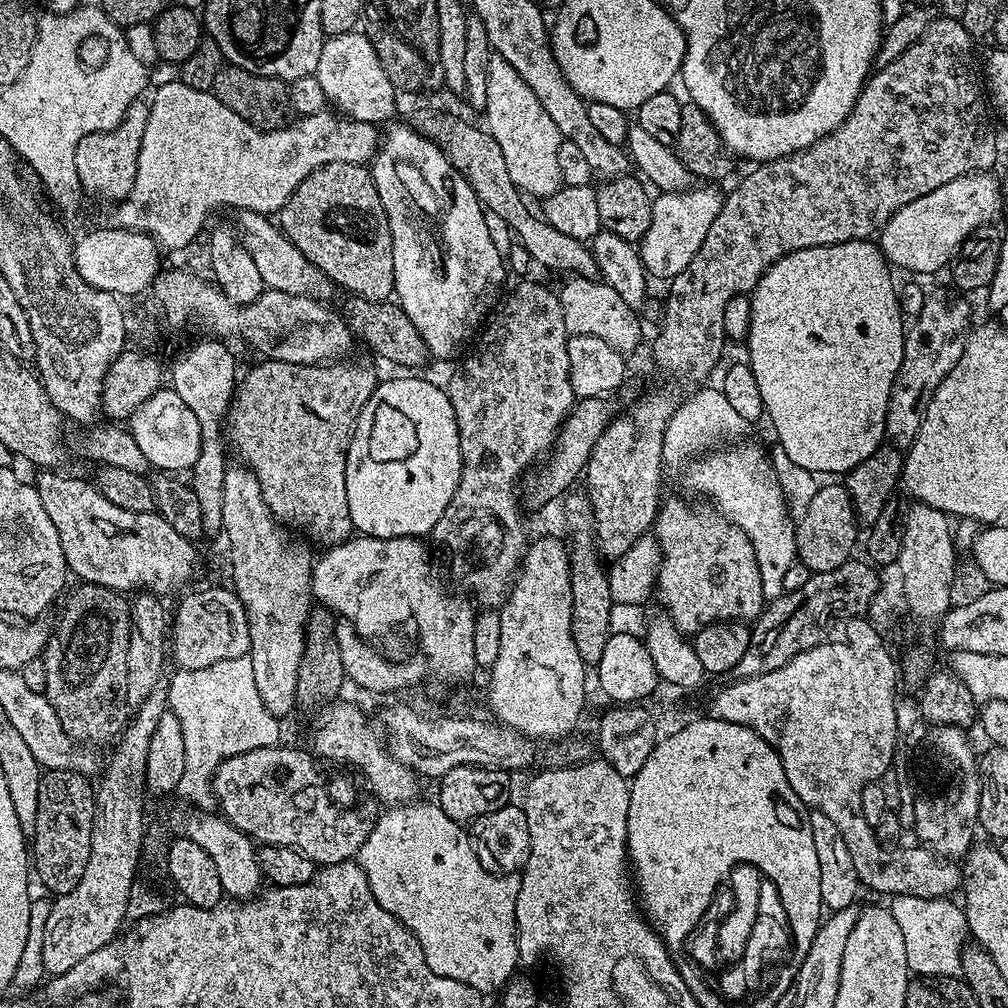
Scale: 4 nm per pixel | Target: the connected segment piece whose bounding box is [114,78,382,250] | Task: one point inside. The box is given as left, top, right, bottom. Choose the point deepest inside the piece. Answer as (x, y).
(196, 153)

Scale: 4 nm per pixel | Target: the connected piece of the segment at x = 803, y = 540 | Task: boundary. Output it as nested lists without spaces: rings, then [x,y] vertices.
[[[843,483],[817,487],[806,514],[796,521],[796,554],[810,572],[829,572],[853,559],[858,521],[852,499]]]

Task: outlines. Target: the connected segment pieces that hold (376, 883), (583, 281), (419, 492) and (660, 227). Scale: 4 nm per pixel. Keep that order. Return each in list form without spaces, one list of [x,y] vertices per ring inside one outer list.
[[[420,803],[398,804],[384,810],[381,816],[379,813],[378,819],[373,823],[370,834],[366,838],[366,842],[362,842],[360,847],[358,853],[360,869],[364,871],[366,878],[370,882],[370,890],[374,894],[378,906],[382,906],[382,910],[390,910],[390,914],[397,916],[412,931],[414,938],[418,938],[418,942],[422,946],[422,954],[426,954],[426,966],[430,966],[430,970],[434,970],[434,974],[438,974],[442,978],[454,978],[454,982],[462,982],[481,994],[489,994],[488,992],[496,991],[499,993],[513,979],[512,971],[515,970],[516,964],[518,965],[520,960],[520,951],[516,948],[516,903],[518,902],[520,877],[516,874],[487,872],[478,858],[476,848],[472,844],[469,829],[465,825],[451,820],[440,809],[439,803]]]
[[[573,275],[565,280],[568,281],[565,282],[564,289],[559,289],[558,295],[569,336],[590,334],[590,338],[602,338],[602,342],[614,346],[614,350],[619,352],[620,344],[628,344],[628,354],[635,353],[641,347],[642,340],[632,340],[632,324],[642,324],[641,317],[632,308],[626,306],[626,302],[622,302],[622,298],[618,298],[618,290],[614,290],[609,284],[603,283],[599,279],[587,280],[586,277]]]
[[[400,374],[397,380],[381,379],[376,388],[372,391],[370,402],[362,410],[362,414],[356,423],[354,438],[350,442],[350,450],[346,458],[346,502],[350,506],[350,518],[353,529],[357,533],[374,538],[402,538],[410,536],[413,538],[424,538],[431,533],[432,528],[442,518],[446,506],[450,506],[450,498],[458,490],[460,481],[460,435],[458,434],[458,422],[454,414],[454,406],[450,402],[447,391],[436,384],[431,384],[428,380],[419,380],[416,374]]]
[[[693,186],[682,192],[660,192],[652,201],[652,217],[650,230],[638,242],[640,261],[649,277],[656,276],[663,282],[670,282],[686,266],[690,266],[690,258],[698,254],[698,246],[710,231],[714,218],[718,218],[722,203],[721,193],[716,193],[712,186]]]

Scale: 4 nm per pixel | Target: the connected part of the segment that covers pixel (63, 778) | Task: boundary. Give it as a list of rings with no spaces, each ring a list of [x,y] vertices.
[[[70,770],[45,771],[38,786],[38,822],[34,822],[34,834],[30,837],[30,856],[34,861],[34,876],[52,891],[53,897],[66,894],[78,886],[82,870],[86,870],[86,858],[90,858],[90,838],[94,830],[96,813],[96,788],[89,777]]]

